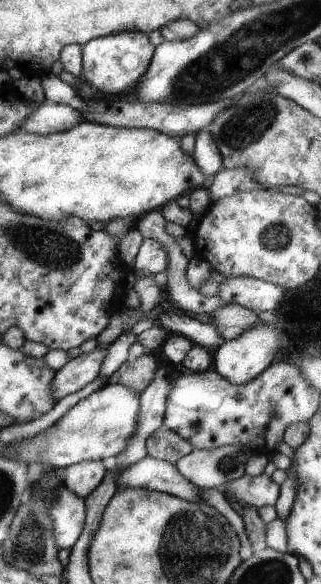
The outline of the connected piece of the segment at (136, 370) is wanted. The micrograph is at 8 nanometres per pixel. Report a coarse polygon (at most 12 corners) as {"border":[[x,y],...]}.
{"border":[[157,358],[128,359],[109,382],[144,392],[155,380]]}

